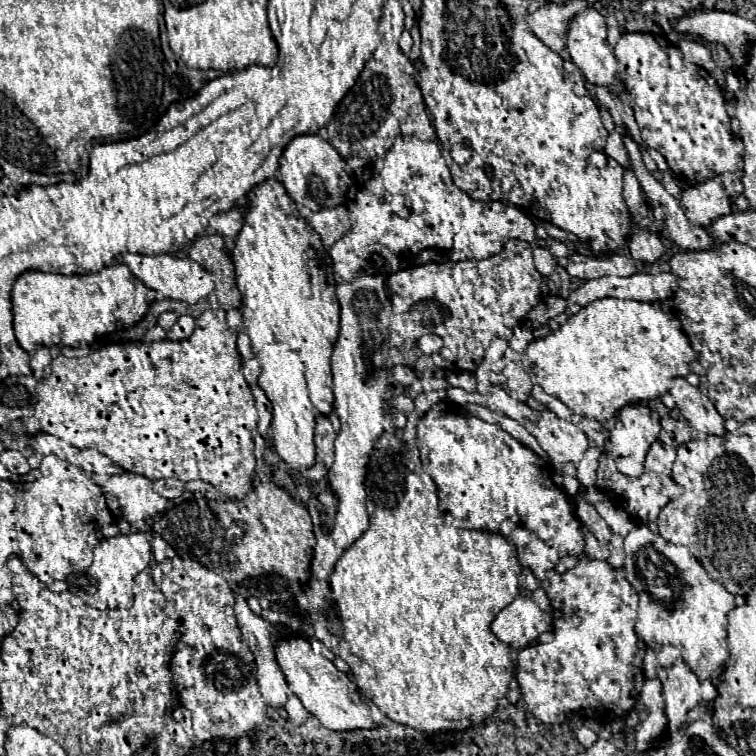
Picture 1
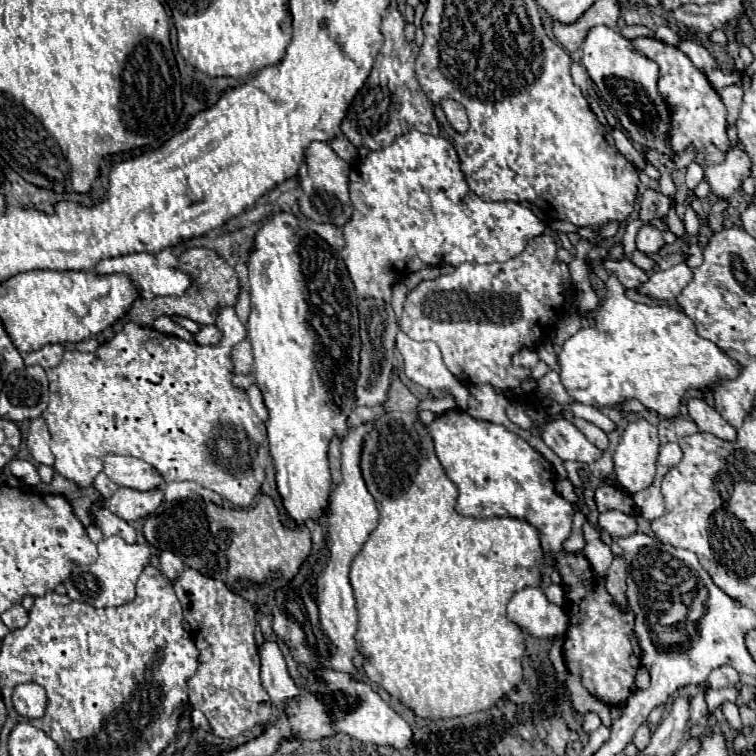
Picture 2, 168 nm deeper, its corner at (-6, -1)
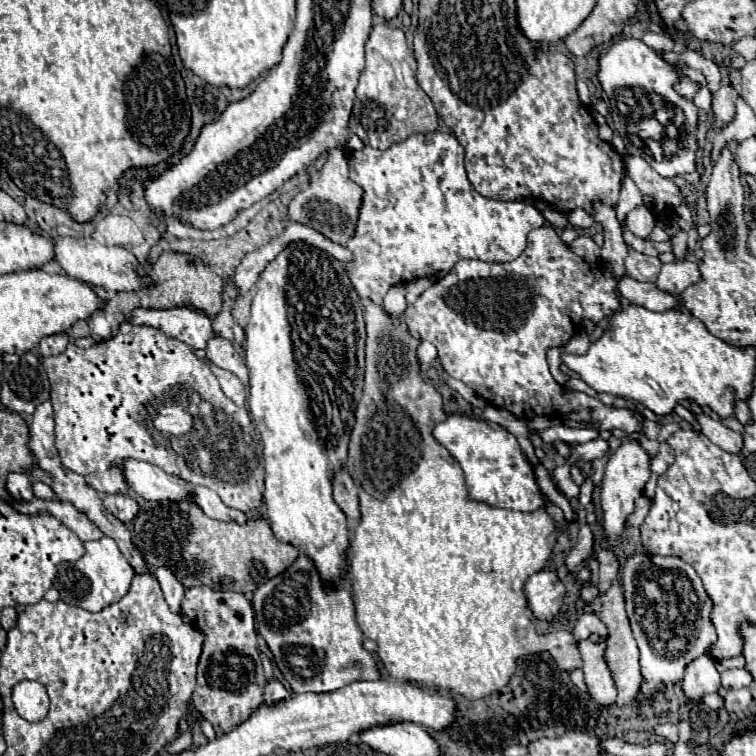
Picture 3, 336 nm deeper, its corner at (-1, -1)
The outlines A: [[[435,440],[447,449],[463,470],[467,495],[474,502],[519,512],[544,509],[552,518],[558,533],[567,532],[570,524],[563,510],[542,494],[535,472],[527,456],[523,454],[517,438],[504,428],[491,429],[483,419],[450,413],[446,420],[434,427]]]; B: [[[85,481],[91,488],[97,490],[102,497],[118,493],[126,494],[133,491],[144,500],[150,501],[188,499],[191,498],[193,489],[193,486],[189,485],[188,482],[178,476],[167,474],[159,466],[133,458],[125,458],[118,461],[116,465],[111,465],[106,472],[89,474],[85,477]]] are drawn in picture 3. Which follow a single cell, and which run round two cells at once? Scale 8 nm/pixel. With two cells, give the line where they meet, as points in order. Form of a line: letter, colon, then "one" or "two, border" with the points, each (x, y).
A: one
B: two, border (116, 465), (122, 471), (124, 481), (130, 490)

